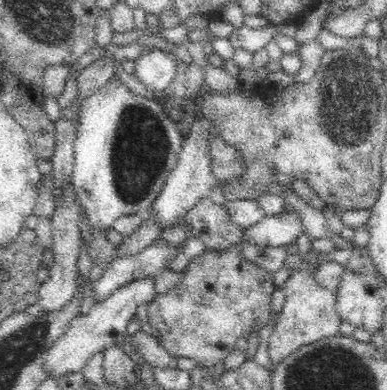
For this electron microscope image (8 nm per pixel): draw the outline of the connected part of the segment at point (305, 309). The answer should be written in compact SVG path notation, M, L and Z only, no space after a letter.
M310 267L292 275L281 287L286 296L286 305L280 312L280 323L276 325L274 333L268 343L268 353L275 364L279 364L286 356L298 349L322 339L332 339L339 336L341 319L336 314L336 299L332 292L323 289L316 281L317 267Z

